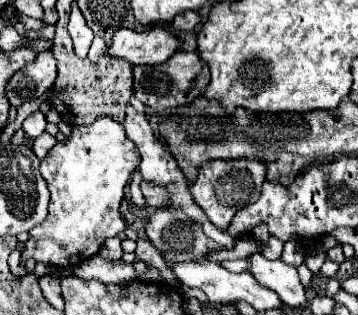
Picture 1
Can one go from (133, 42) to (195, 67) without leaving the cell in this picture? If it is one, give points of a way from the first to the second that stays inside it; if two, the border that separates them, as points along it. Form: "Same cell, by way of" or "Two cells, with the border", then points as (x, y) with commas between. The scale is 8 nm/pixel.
Two cells, with the border (133, 66), (164, 63), (171, 55), (174, 55), (181, 49)

